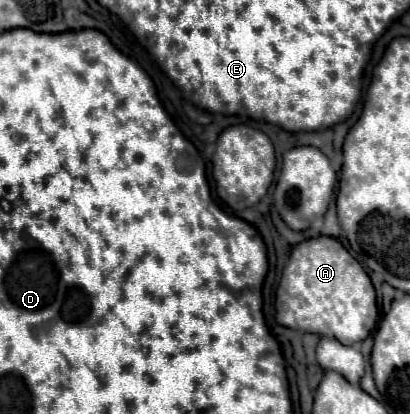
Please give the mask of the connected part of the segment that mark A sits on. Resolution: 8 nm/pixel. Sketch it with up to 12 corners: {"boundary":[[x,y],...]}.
{"boundary":[[334,237],[296,245],[282,327],[364,341],[378,321],[362,265]]}

